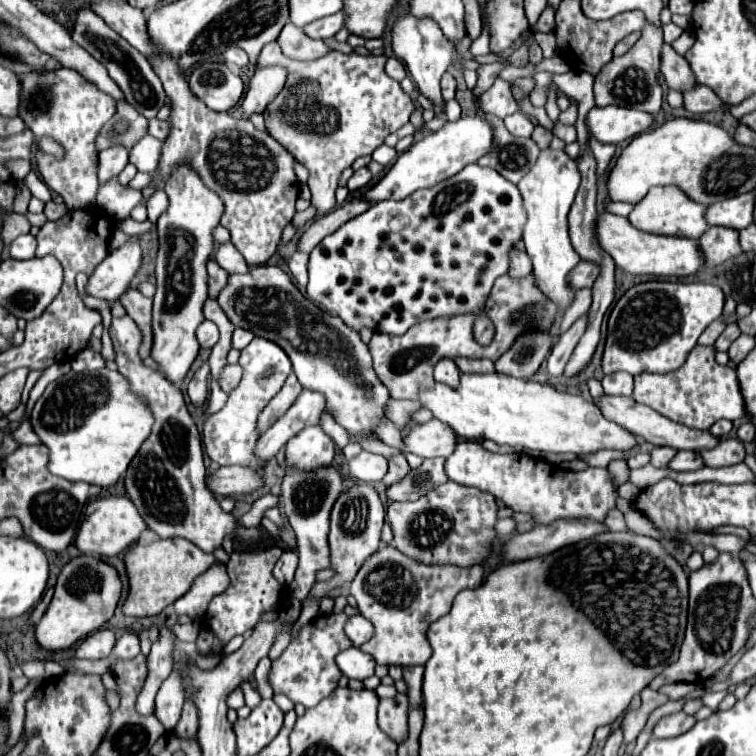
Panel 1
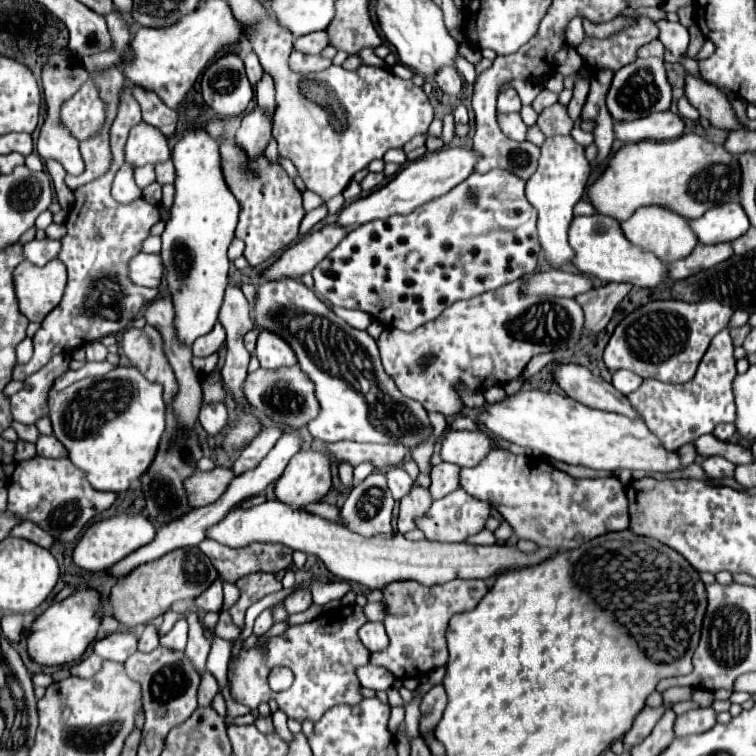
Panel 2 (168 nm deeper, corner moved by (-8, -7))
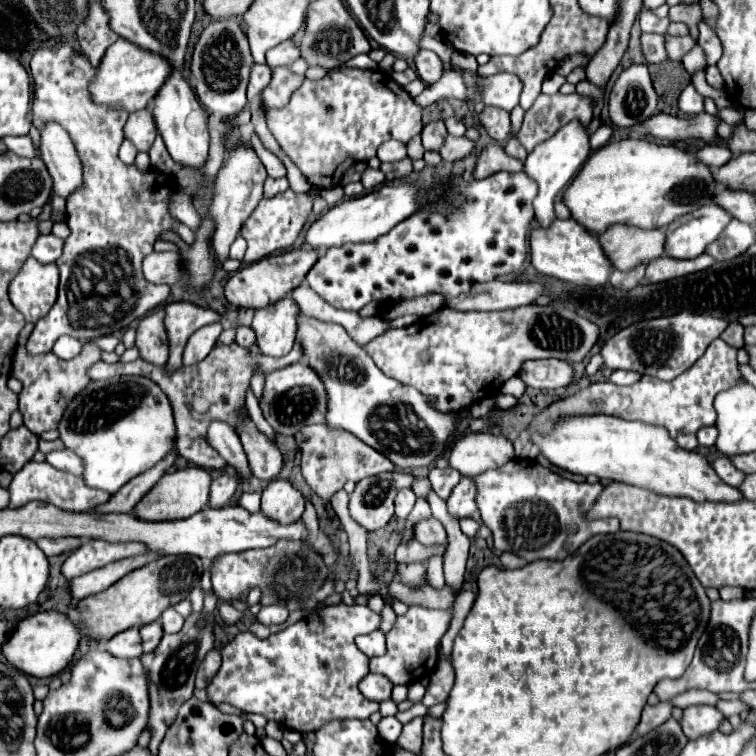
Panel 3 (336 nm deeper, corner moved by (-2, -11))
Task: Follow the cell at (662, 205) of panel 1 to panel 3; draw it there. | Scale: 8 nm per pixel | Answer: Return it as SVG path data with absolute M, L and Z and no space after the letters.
M610 226L598 234L598 244L614 270L628 272L640 262L650 262L664 254L664 234L660 230L640 230L630 226Z

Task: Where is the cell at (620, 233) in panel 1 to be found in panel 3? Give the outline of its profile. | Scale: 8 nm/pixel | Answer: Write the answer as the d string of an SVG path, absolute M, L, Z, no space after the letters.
M556 218L548 228L540 228L540 226L534 228L530 232L528 244L530 244L530 264L540 274L582 286L600 286L612 274L612 264L604 256L598 238L592 236L588 230L584 230L572 218L568 220Z

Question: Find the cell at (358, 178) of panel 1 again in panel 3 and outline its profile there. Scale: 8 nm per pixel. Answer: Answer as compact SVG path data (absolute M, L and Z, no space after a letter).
M366 168L366 170L362 172L362 184L364 184L364 188L366 188L366 190L372 190L372 188L376 188L376 186L384 184L384 182L386 182L386 178L384 178L382 170Z

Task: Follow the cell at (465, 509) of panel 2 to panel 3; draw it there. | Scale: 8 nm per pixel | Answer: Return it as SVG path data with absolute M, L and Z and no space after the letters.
M468 476L454 486L452 496L448 498L448 510L458 518L468 518L476 512L476 482Z

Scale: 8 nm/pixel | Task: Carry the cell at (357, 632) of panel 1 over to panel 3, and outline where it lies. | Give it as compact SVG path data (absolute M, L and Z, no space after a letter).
M376 630L366 636L356 638L356 646L366 654L366 656L382 656L386 652L386 638L382 630Z

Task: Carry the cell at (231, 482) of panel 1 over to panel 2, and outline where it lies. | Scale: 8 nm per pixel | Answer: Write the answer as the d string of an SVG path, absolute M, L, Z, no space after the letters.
M218 466L212 472L198 470L194 476L190 476L190 480L186 480L190 504L194 508L198 508L198 506L206 506L210 502L216 502L226 492L232 478L234 478L232 468Z

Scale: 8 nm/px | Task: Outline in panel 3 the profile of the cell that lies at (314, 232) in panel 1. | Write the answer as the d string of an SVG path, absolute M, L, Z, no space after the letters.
M308 246L294 248L294 250L282 252L282 254L276 254L276 256L268 256L264 260L258 260L250 266L240 268L238 272L234 272L232 278L224 286L224 296L230 304L234 304L238 308L252 308L252 310L264 308L268 304L274 304L280 298L288 296L306 278L308 270L314 266L316 260L318 260L318 252Z

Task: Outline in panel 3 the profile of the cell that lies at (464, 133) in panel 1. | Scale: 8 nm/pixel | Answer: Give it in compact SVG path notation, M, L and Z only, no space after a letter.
M400 184L400 186L382 186L370 194L360 198L342 200L340 204L332 206L324 216L320 216L306 232L306 244L316 250L328 250L332 246L342 246L348 242L370 242L378 236L392 230L404 218L412 216L416 210L416 186Z

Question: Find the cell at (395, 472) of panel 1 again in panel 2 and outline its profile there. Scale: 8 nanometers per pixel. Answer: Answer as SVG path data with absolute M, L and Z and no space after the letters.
M414 482L410 494L406 494L400 500L400 516L398 516L398 532L408 532L414 528L414 516L420 516L426 512L426 508L432 504L430 492L422 488L418 482Z

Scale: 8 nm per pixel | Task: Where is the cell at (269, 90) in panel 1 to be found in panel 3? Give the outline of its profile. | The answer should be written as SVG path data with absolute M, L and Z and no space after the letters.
M234 146L226 160L228 162L224 162L224 166L218 172L218 178L214 184L212 204L208 208L208 216L214 222L212 252L216 254L218 266L222 266L224 260L228 260L228 250L230 250L232 242L238 238L244 220L258 206L258 202L262 198L262 186L264 186L264 180L268 176L264 164L260 162L260 158L254 154L254 150L250 146Z

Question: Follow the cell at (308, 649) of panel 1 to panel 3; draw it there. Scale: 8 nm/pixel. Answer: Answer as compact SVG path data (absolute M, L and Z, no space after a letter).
M336 604L316 610L314 614L286 626L276 634L270 634L264 640L256 638L252 632L240 632L222 648L222 666L206 688L208 700L212 704L226 702L250 714L260 714L266 720L276 720L280 726L300 734L314 732L332 720L368 718L370 714L378 712L378 704L368 702L358 690L358 682L368 674L368 656L358 650L354 638L362 632L378 630L380 620L382 616L372 612L368 606Z

